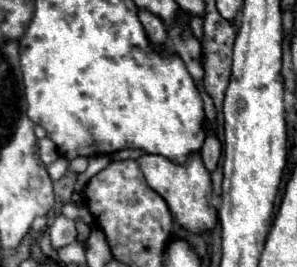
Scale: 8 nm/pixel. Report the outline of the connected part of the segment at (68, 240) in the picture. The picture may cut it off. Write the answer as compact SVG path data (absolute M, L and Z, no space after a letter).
M56 216L56 220L48 226L48 234L52 240L52 248L58 250L62 246L68 246L76 240L76 222L66 216Z

